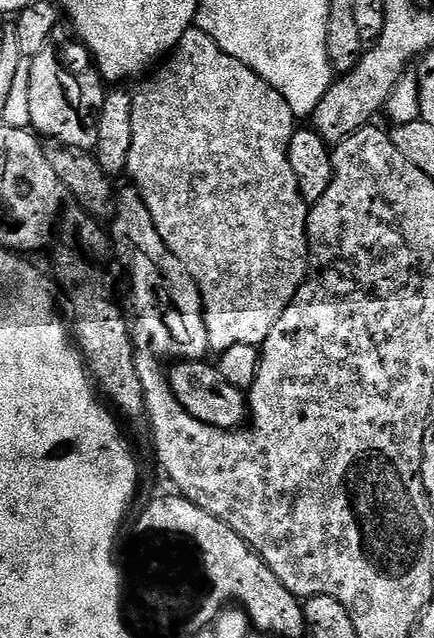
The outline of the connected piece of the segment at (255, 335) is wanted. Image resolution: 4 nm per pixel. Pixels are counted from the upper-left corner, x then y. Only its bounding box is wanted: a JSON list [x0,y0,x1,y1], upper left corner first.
[127,26,310,354]

